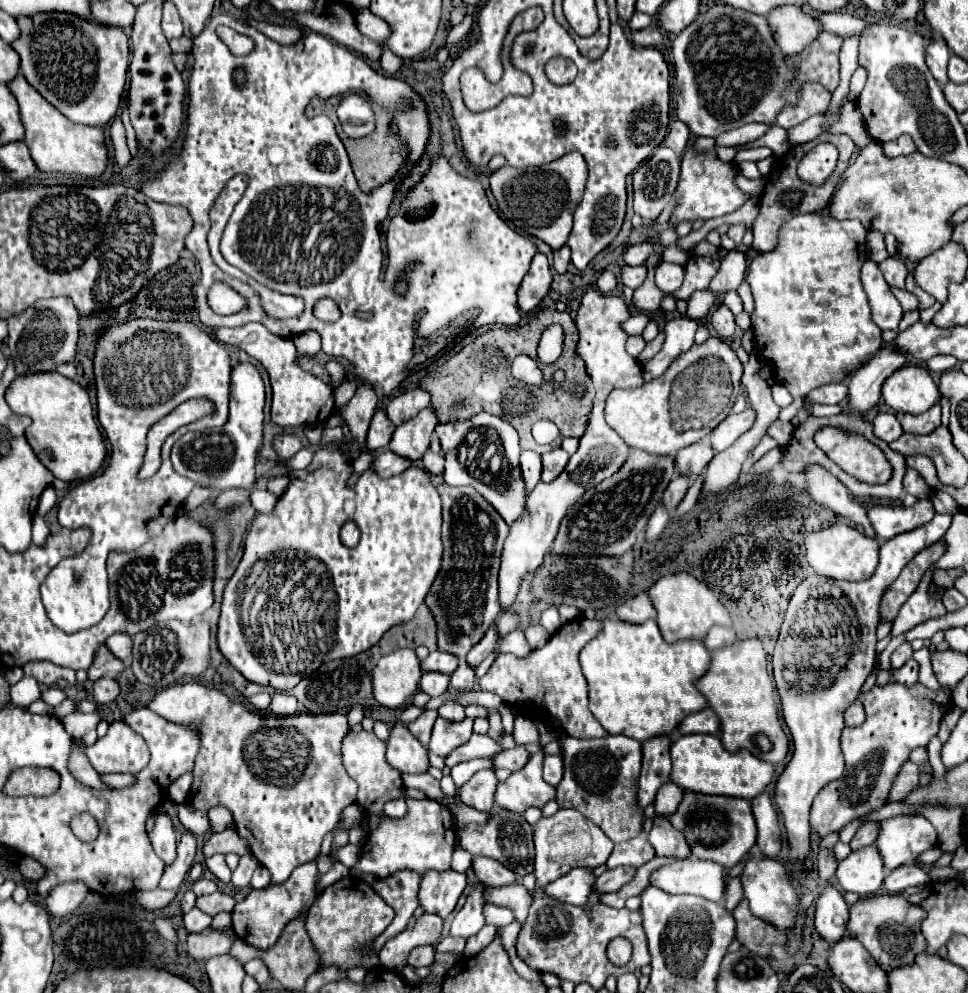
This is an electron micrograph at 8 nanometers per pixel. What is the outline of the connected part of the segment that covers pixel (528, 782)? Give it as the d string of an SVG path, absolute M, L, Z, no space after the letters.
M544 751L530 755L528 763L512 773L504 782L499 782L496 789L496 803L508 811L524 813L528 807L544 807L554 799L554 789L542 779L542 759Z

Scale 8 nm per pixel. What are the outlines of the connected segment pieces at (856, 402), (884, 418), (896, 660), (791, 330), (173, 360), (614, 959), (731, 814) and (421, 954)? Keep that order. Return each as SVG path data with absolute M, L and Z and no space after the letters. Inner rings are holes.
M880 351L880 355L876 355L876 359L868 363L868 367L856 371L856 375L852 375L848 383L850 387L848 399L852 409L856 411L872 409L880 401L882 383L904 363L906 363L904 355L896 355L896 351Z
M880 413L876 419L874 419L874 431L880 439L884 439L886 443L898 439L902 435L902 425L900 421L896 419L896 415L892 413Z
M902 643L894 653L892 653L892 669L900 669L908 659L912 657L912 647L910 643Z
M808 213L808 215L794 215L784 225L784 231L780 231L780 243L778 243L778 247L774 251L770 251L770 253L758 253L752 259L752 263L748 265L746 281L748 281L750 289L752 289L754 303L756 303L756 311L752 315L756 351L766 361L774 361L774 377L776 377L778 383L782 383L782 385L788 387L788 391L794 397L794 407L796 409L800 409L800 401L808 395L808 391L812 391L814 387L820 387L824 383L840 383L840 381L844 381L844 379L840 379L840 375L844 375L844 371L848 371L848 367L852 367L852 363L856 363L856 359L864 359L864 355L872 353L872 351L878 351L878 347L882 345L882 341L880 341L880 333L882 331L872 321L868 297L866 297L866 293L862 289L862 283L860 283L860 267L862 267L864 259L868 259L868 255L866 255L866 227L860 221L856 221L856 219L852 219L852 221L836 221L830 215Z
M132 319L122 325L110 323L106 333L100 337L98 347L96 347L96 357L94 357L94 373L96 373L96 389L98 389L98 421L106 431L106 437L112 445L112 455L110 455L110 465L108 469L92 477L78 487L74 487L64 501L60 503L58 511L58 521L62 527L78 529L78 527L88 527L92 531L92 543L74 557L65 558L50 571L42 585L42 601L48 611L48 617L56 627L60 627L66 633L76 633L80 629L88 629L96 625L110 609L110 593L108 593L108 575L106 575L106 557L110 551L134 551L142 547L144 543L150 541L150 533L146 525L162 515L162 509L170 505L170 519L182 507L190 491L196 487L196 483L188 477L182 477L174 471L170 463L170 447L172 443L186 433L188 429L196 427L222 427L228 421L228 395L230 395L230 355L228 351L216 343L210 335L198 331L192 323L172 323L172 321L154 321L154 319ZM194 397L204 397L214 403L212 417L202 417L186 427L180 427L176 433L172 433L162 446L162 467L160 471L150 477L150 479L138 479L138 471L142 467L142 455L146 449L146 433L150 425L160 421L166 413L170 413L174 407L180 403L194 399Z
M617 937L607 946L607 957L611 963L620 966L626 964L632 954L631 943L623 937Z
M686 791L678 811L670 815L668 821L688 839L692 855L720 863L726 867L726 871L732 869L740 859L744 859L756 843L756 821L748 799L710 797Z
M422 945L422 947L412 949L408 965L412 965L412 967L428 967L428 965L432 965L432 961L434 961L434 947L432 945Z

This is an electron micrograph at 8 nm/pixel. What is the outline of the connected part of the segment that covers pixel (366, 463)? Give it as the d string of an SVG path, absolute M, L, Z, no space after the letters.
M362 451L362 455L352 463L352 467L354 467L354 473L352 473L352 477L348 479L348 483L350 485L354 485L354 479L358 477L358 475L362 475L368 467L372 465L372 453L368 453L368 451Z

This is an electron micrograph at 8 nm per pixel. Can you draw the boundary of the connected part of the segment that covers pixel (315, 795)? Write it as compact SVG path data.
M176 683L176 685L170 685L166 687L164 691L160 691L150 703L148 707L162 715L164 719L168 721L174 721L178 725L188 725L188 727L194 727L198 731L198 737L200 737L200 751L196 755L196 767L194 767L194 783L192 783L192 789L190 789L190 799L192 799L192 805L200 811L208 811L210 807L216 807L216 805L224 805L232 811L232 817L234 817L234 827L236 827L236 833L248 841L250 845L250 851L252 855L272 873L272 883L284 883L290 873L300 865L300 863L308 863L308 859L316 859L318 853L320 853L320 845L322 845L322 839L328 831L334 829L334 825L338 823L338 817L340 817L340 811L354 803L356 801L356 795L358 791L358 785L355 781L350 779L350 775L346 773L344 765L342 765L342 753L340 753L340 747L342 747L342 739L346 737L346 733L350 731L348 727L348 719L346 715L342 713L328 713L328 715L290 715L290 717L280 717L280 715L262 715L262 713L252 713L248 711L246 707L242 707L240 703L234 703L230 701L224 693L216 691L216 689L208 689L206 685L202 683Z

